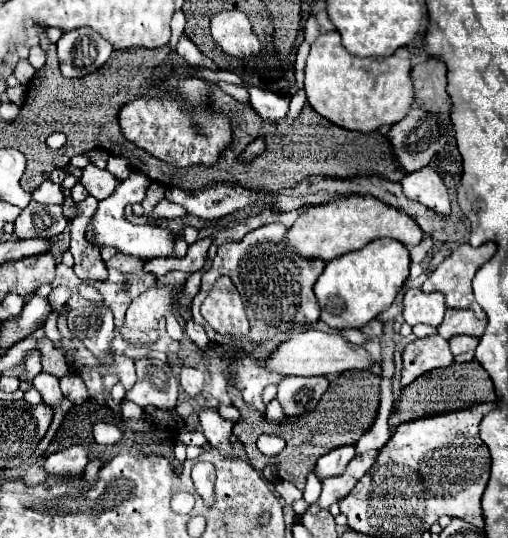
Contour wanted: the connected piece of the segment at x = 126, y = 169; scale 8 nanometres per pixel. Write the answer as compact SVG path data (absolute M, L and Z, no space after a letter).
M122 156L110 157L108 159L108 167L106 167L116 179L126 179L131 174L131 167L128 159Z

